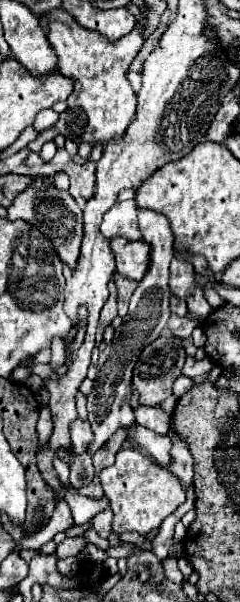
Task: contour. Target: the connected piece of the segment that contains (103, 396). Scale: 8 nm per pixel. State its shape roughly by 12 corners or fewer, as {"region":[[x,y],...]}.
{"region":[[139,209],[151,265],[97,361],[93,441],[135,423],[131,371],[169,319],[173,231]]}

